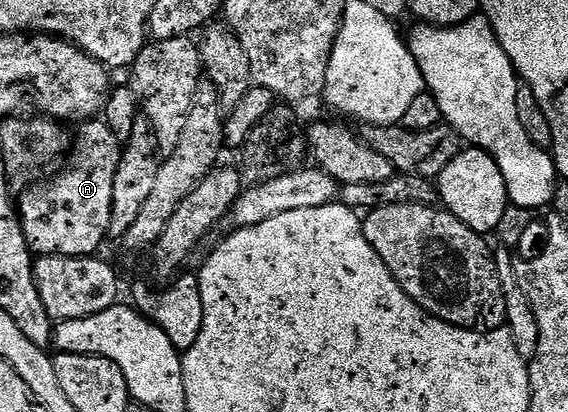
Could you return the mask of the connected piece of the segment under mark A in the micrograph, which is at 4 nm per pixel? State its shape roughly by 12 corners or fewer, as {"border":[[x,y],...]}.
{"border":[[80,127],[72,167],[17,199],[39,257],[91,257],[109,239],[123,143]]}

